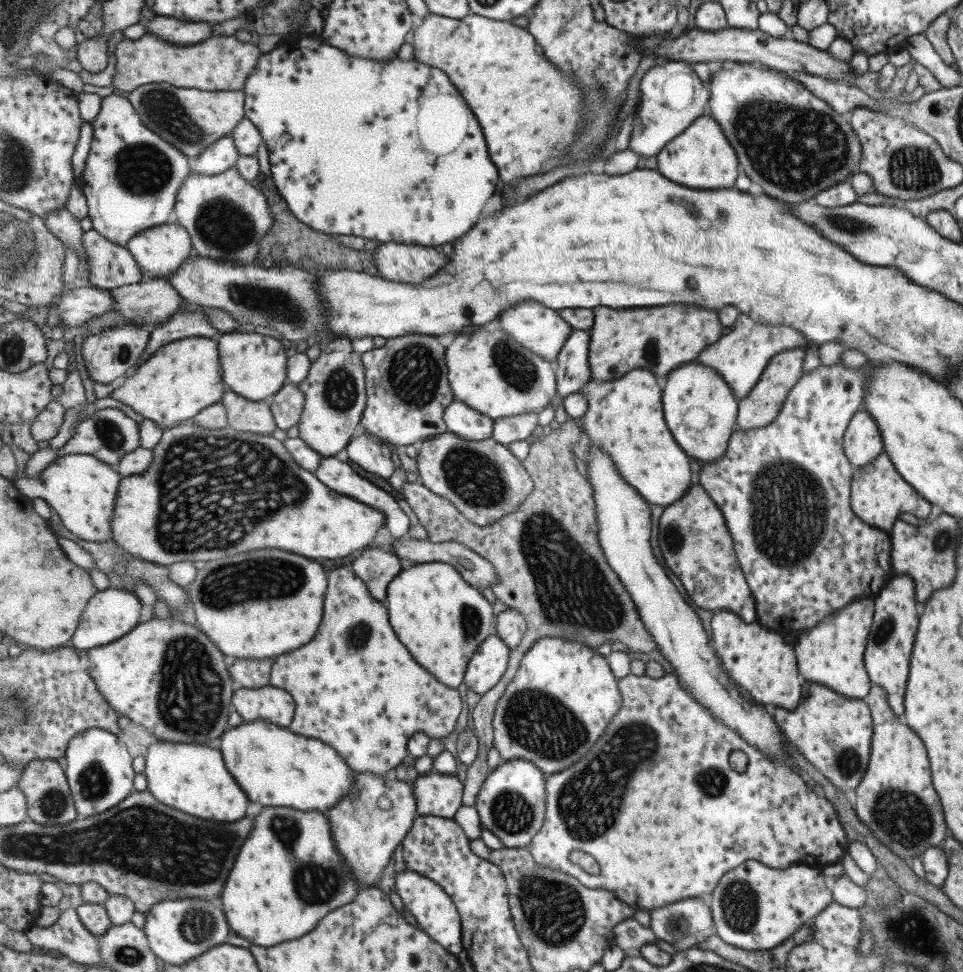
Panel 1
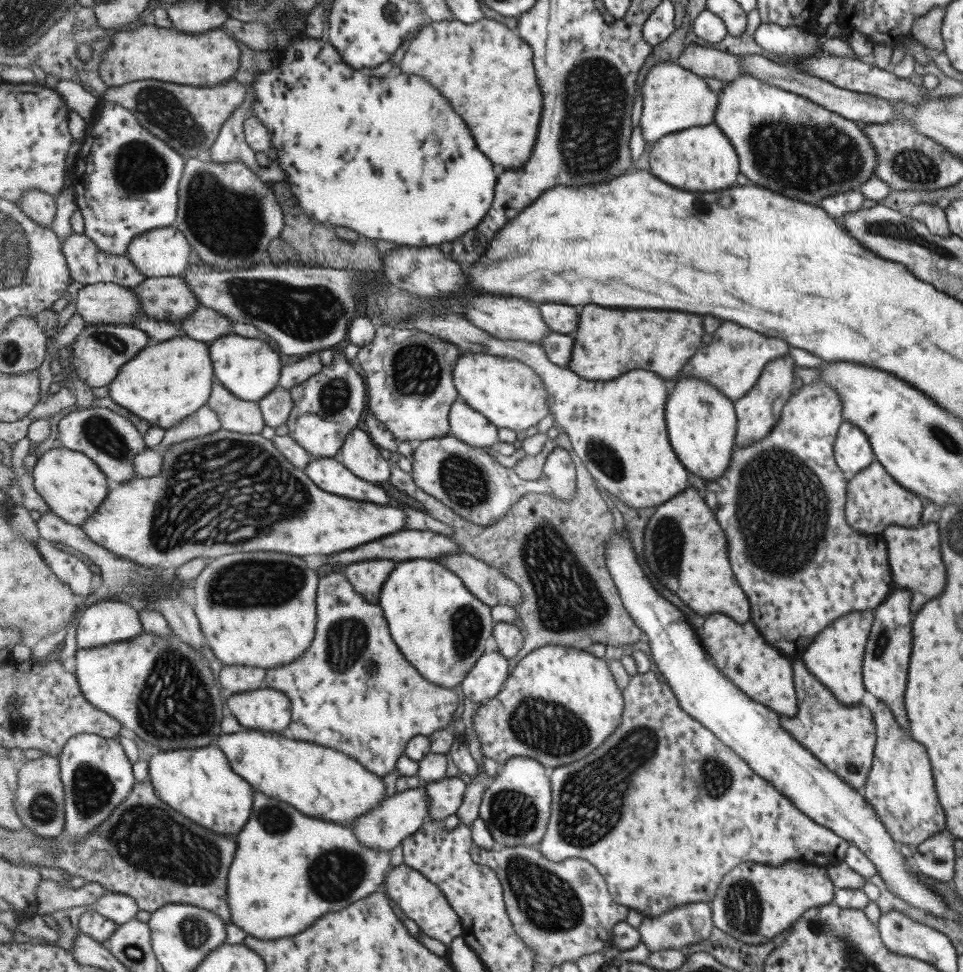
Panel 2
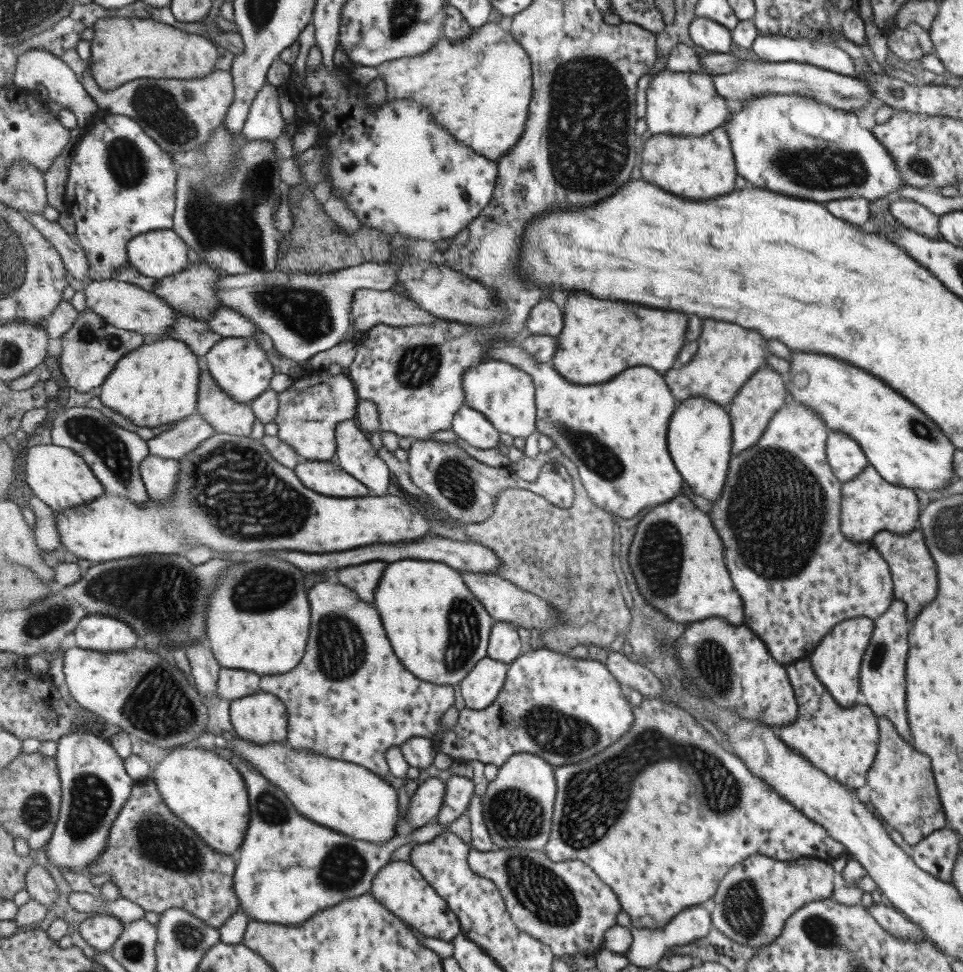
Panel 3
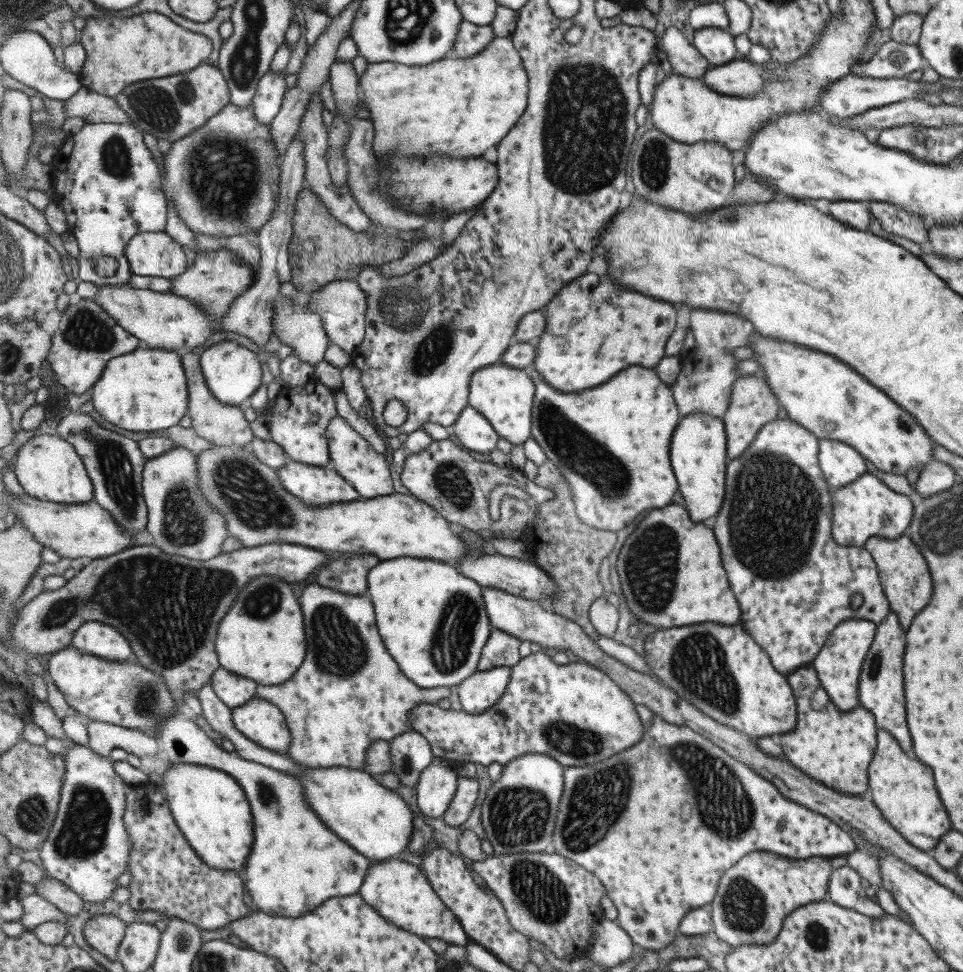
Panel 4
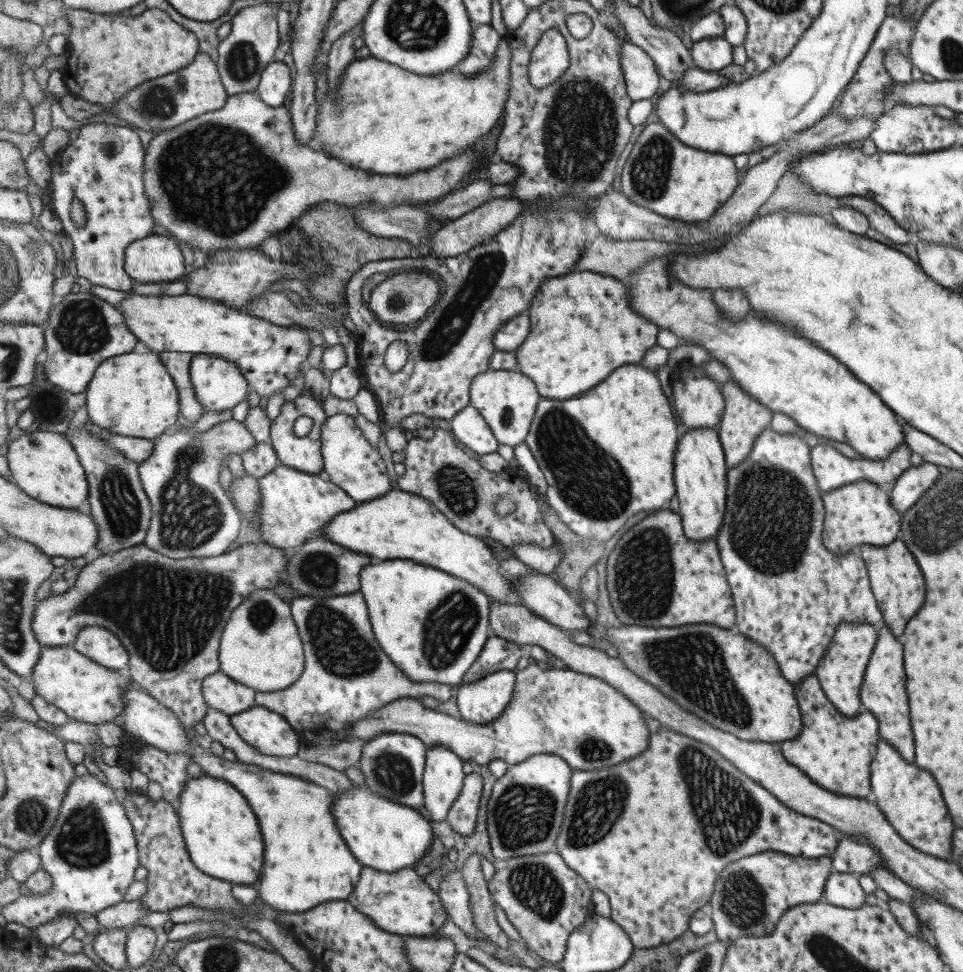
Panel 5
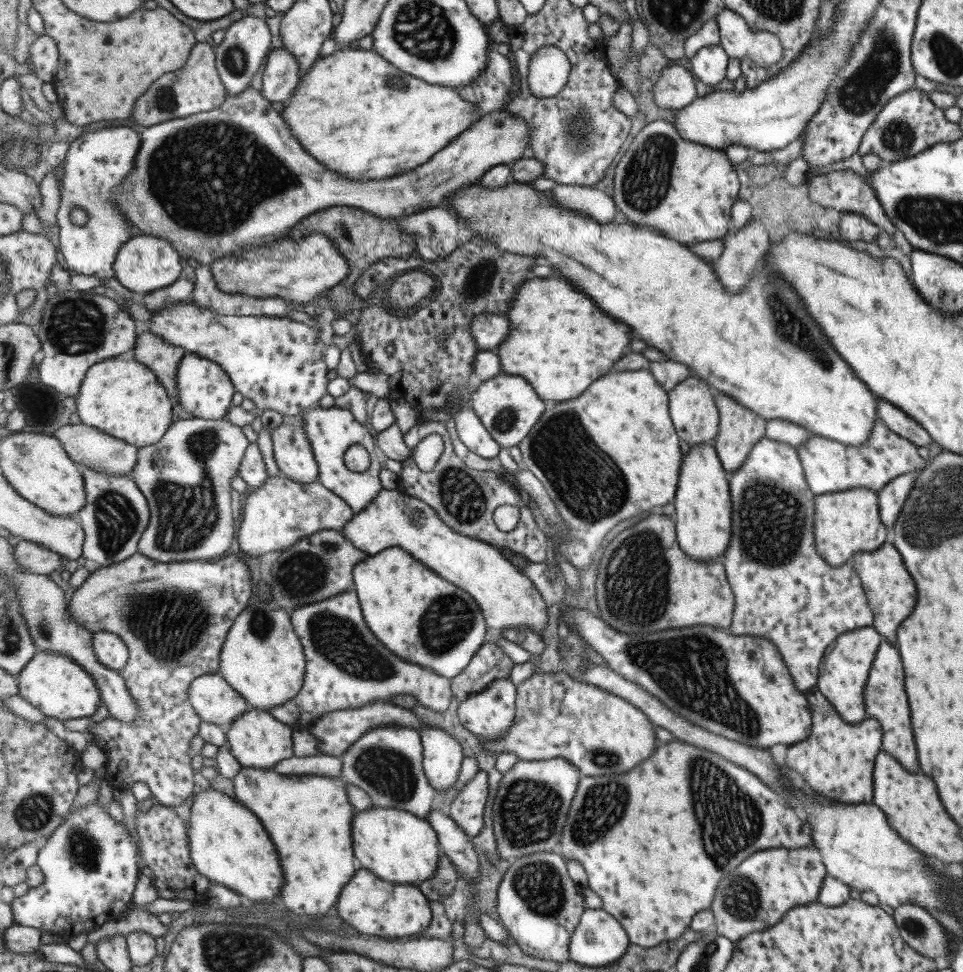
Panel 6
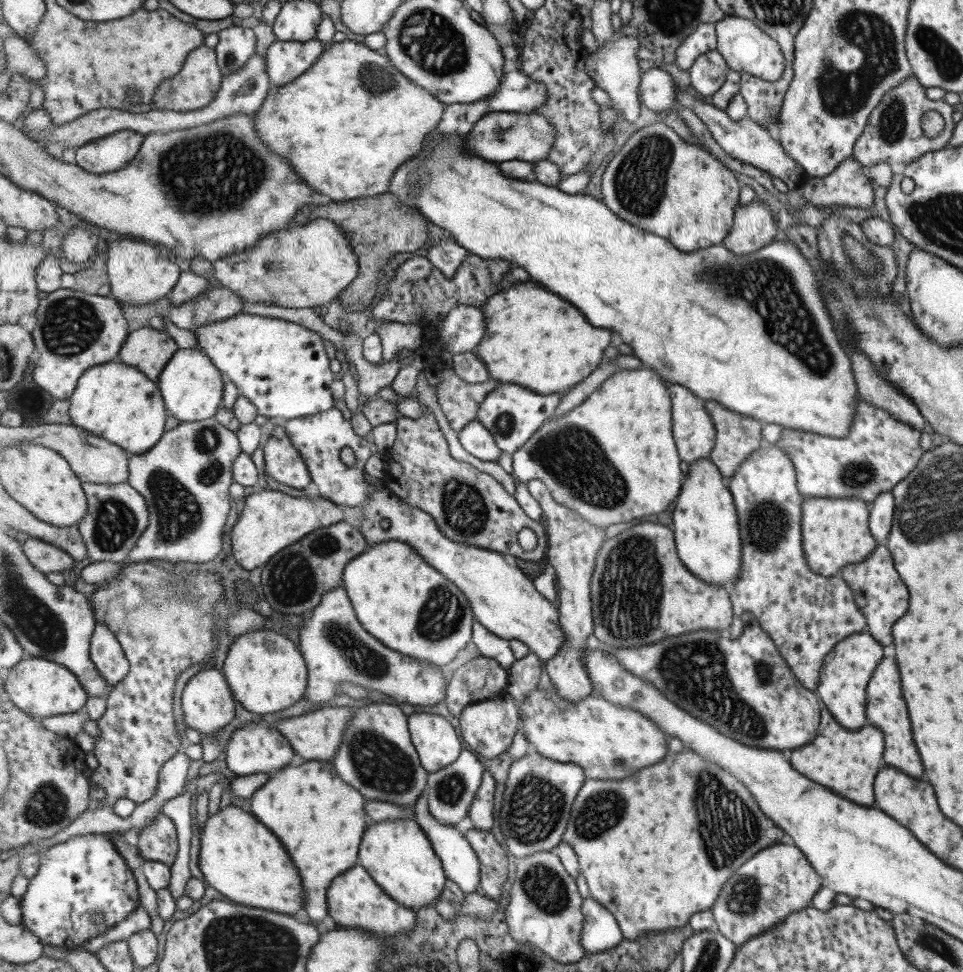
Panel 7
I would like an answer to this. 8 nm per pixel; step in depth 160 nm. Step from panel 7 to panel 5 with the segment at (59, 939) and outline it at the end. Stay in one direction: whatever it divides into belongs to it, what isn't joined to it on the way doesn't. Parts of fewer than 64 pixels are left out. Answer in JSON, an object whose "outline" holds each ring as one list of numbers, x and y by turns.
{"outline":[[93,774,75,776,65,797,56,826,38,847,42,858,42,868,49,871,53,877,53,884,49,892,22,897,8,904,4,910,9,924,15,924,32,932,38,926,51,922,62,914,87,913,98,915,110,906,124,901,127,891,135,882,135,872,141,865,138,851,138,839,134,832,134,823,126,813,124,803,117,802,113,788,103,784]]}

